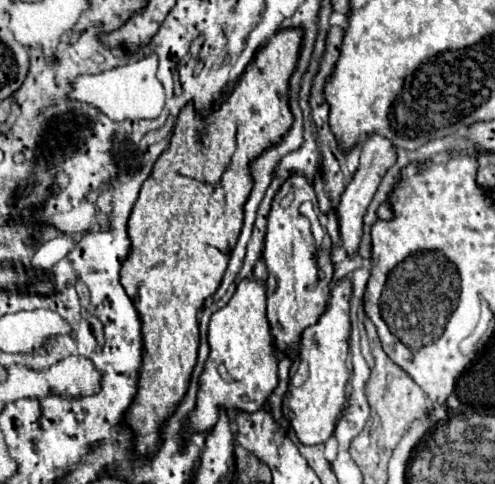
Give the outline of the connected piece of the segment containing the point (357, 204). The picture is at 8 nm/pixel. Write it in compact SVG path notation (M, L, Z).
M372 134L366 138L366 142L362 144L362 156L360 156L360 166L352 178L352 182L346 186L340 206L338 206L338 222L340 222L340 238L342 238L342 246L346 248L346 252L352 256L358 250L360 238L362 238L362 216L366 212L366 208L370 206L376 188L382 180L382 176L386 174L386 170L390 166L394 166L396 162L396 148L392 146L392 142L380 134Z

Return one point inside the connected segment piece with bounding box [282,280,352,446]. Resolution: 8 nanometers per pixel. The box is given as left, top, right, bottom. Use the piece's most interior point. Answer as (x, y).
(313, 406)

